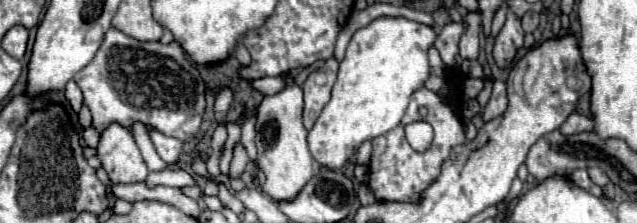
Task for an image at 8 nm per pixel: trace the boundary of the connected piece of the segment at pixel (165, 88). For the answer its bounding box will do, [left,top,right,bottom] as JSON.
[75,27,205,141]

